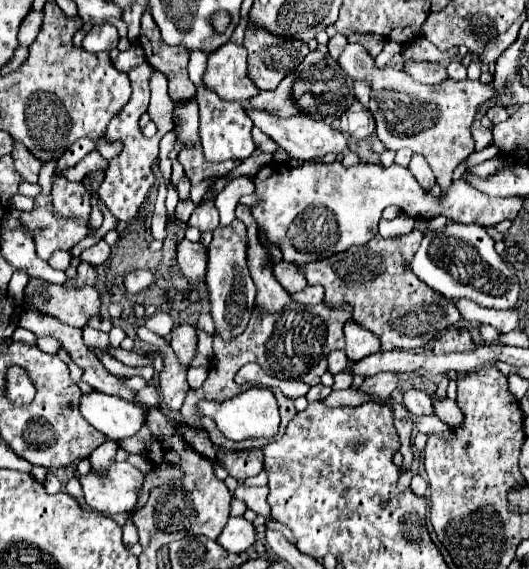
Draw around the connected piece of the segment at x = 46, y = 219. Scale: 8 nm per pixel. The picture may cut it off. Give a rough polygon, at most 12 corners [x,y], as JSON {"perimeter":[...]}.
{"perimeter":[[44,208],[22,212],[36,234],[36,254],[48,262],[70,250],[88,226]]}

